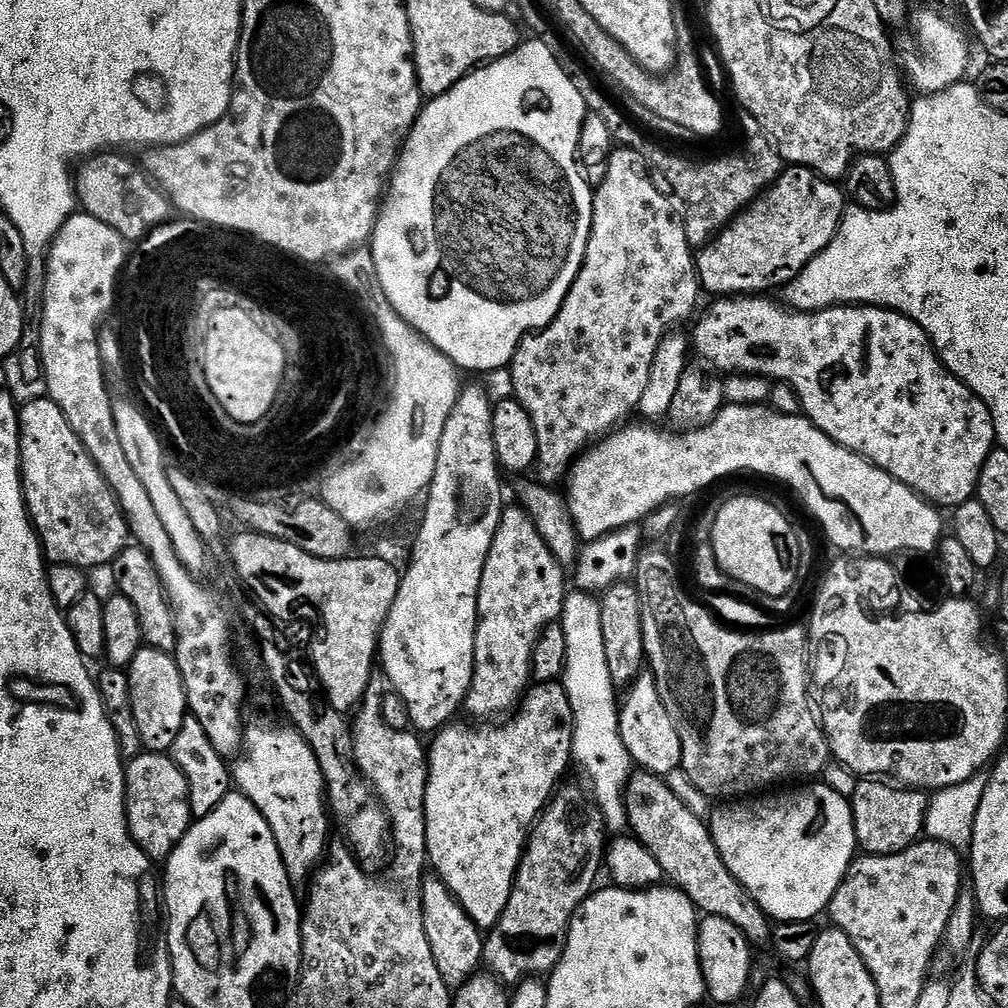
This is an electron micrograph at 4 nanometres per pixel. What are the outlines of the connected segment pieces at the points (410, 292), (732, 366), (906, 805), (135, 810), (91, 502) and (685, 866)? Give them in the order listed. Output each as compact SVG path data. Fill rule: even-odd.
M537 38L529 39L501 60L491 61L469 72L449 92L429 99L421 107L420 116L400 149L400 159L387 185L370 241L379 291L413 330L464 372L487 374L508 368L525 336L545 328L553 320L582 266L592 229L594 190L584 181L576 164L578 138L585 118L580 108L584 102L572 77L561 68L549 47Z
M757 294L755 296L738 296L735 298L720 298L704 312L704 317L696 324L696 333L691 333L690 340L694 345L694 352L701 356L705 365L711 366L720 374L743 374L745 376L759 376L772 382L789 384L796 391L800 399L803 415L812 421L815 428L820 428L836 444L857 452L863 460L869 460L875 468L880 468L890 474L898 482L905 484L910 490L923 496L929 504L937 509L954 510L962 502L976 496L976 487L984 469L986 458L994 450L996 431L992 415L986 405L973 394L971 390L956 377L953 372L941 362L922 326L914 323L909 316L901 312L892 312L888 308L874 308L871 306L837 306L823 308L821 312L797 312L789 310L783 303L771 304L768 298Z
M860 778L856 781L850 803L859 851L870 856L889 856L906 850L921 839L930 796L927 791L893 786L880 778Z
M141 751L139 756L127 761L124 774L124 807L128 809L128 828L132 832L132 840L154 862L167 861L168 855L182 842L188 828L194 823L190 810L190 790L182 770L172 760L171 755L163 752Z
M50 398L30 401L29 404L23 405L19 409L18 415L20 417L20 482L24 489L24 505L28 508L28 518L32 522L32 527L36 530L37 538L40 539L40 547L44 549L45 557L52 564L69 564L85 570L100 568L103 564L104 567L111 565L122 549L129 547L130 533L124 515L120 511L120 503L116 501L115 494L110 490L106 480L102 478L96 463L93 462L90 454L84 448L84 443L78 438L78 434L74 434L66 414L62 414L62 410Z
M643 770L633 771L632 777L628 779L626 789L626 807L630 821L630 832L635 839L642 841L646 850L658 858L658 866L662 866L665 877L680 891L686 893L690 902L696 908L697 913L704 916L717 916L726 918L734 926L742 930L742 934L748 939L749 945L756 944L767 945L770 940L770 917L763 912L748 891L730 874L726 862L722 862L722 854L712 837L712 829L701 817L695 814L670 790L667 779L657 776L654 772L645 772Z

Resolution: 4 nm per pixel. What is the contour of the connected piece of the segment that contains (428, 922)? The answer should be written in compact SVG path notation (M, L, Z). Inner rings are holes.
M435 874L425 875L420 886L420 905L422 906L422 926L426 929L426 939L430 941L430 951L438 965L442 982L450 989L461 988L481 969L484 958L485 933L466 914L464 907L454 898L454 894Z

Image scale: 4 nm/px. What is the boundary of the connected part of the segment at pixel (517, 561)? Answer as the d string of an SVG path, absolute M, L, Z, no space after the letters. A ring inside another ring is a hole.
M519 506L505 507L498 522L498 530L492 533L490 554L482 570L482 582L478 590L478 626L474 638L474 674L463 711L477 716L480 722L488 722L491 716L503 717L511 713L524 699L532 680L532 651L534 642L548 624L557 623L564 609L565 569L561 568L554 554L546 550L546 542L534 530L534 522Z

